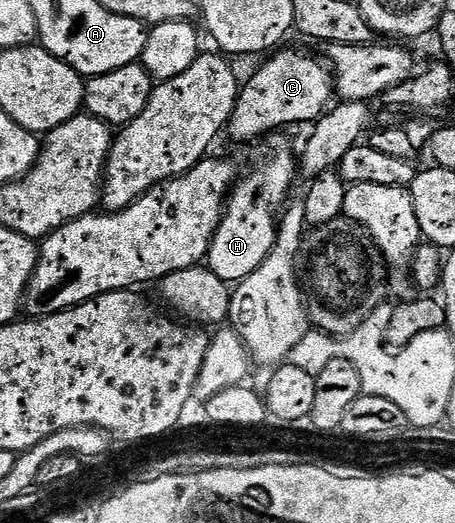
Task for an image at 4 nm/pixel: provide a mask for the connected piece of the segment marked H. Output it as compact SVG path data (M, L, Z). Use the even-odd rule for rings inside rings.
M273 132L267 135L266 141L263 143L265 146L260 150L264 159L245 178L243 175L232 187L232 193L228 195L224 214L221 216L218 228L212 237L206 259L207 269L212 270L214 276L218 276L223 282L229 284L240 283L244 278L254 273L262 262L270 256L271 249L274 248L278 215L289 196L290 187L298 178L298 158L294 150L292 154L292 142L286 135L287 133L284 132Z

